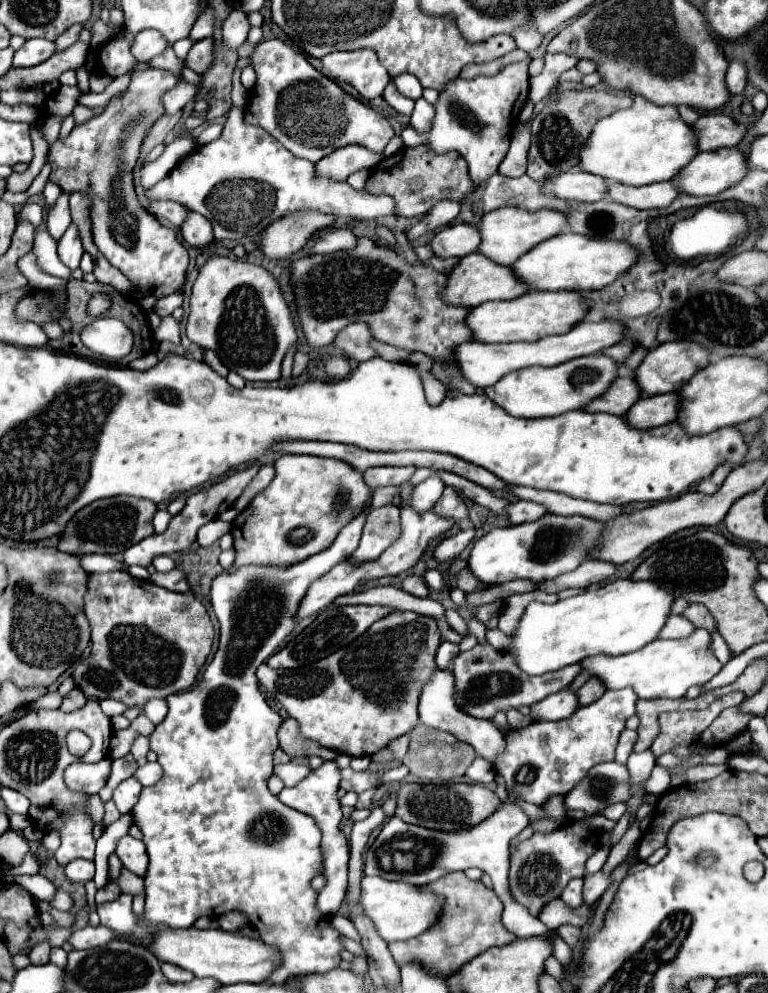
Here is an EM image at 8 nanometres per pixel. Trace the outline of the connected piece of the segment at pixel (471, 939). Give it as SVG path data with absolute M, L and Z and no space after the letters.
M453 872L445 874L445 878L439 878L437 882L427 884L425 890L433 890L435 894L445 896L443 912L439 916L439 922L433 928L429 928L429 932L413 940L389 944L389 952L393 954L399 966L409 960L419 960L433 972L453 976L463 968L463 964L483 954L487 948L505 946L515 940L515 936L501 926L501 912L503 912L501 900L483 882L469 880L463 872Z

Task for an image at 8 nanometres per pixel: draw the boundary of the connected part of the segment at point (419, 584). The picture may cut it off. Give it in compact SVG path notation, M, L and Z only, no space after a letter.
M409 574L409 576L403 580L401 588L407 590L409 594L413 594L413 596L429 596L429 588L427 588L423 576L417 576L417 574Z

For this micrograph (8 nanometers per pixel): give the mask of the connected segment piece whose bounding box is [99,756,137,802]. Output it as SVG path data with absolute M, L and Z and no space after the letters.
M123 756L121 760L113 760L111 776L109 776L109 780L107 780L105 788L101 788L101 790L99 790L101 800L103 800L103 802L111 800L113 790L117 788L117 784L119 784L119 782L123 782L125 778L133 776L133 774L135 774L135 770L137 770L137 762L135 762L135 758L133 758L133 756Z

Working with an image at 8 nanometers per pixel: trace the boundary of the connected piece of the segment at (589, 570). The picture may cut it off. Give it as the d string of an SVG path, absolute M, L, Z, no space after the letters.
M587 560L577 570L569 572L569 574L563 574L563 576L559 576L555 580L541 582L539 588L545 590L545 592L555 592L555 594L559 590L565 590L565 588L587 588L591 584L607 580L615 572L615 568L617 568L617 564L613 564L613 562Z

